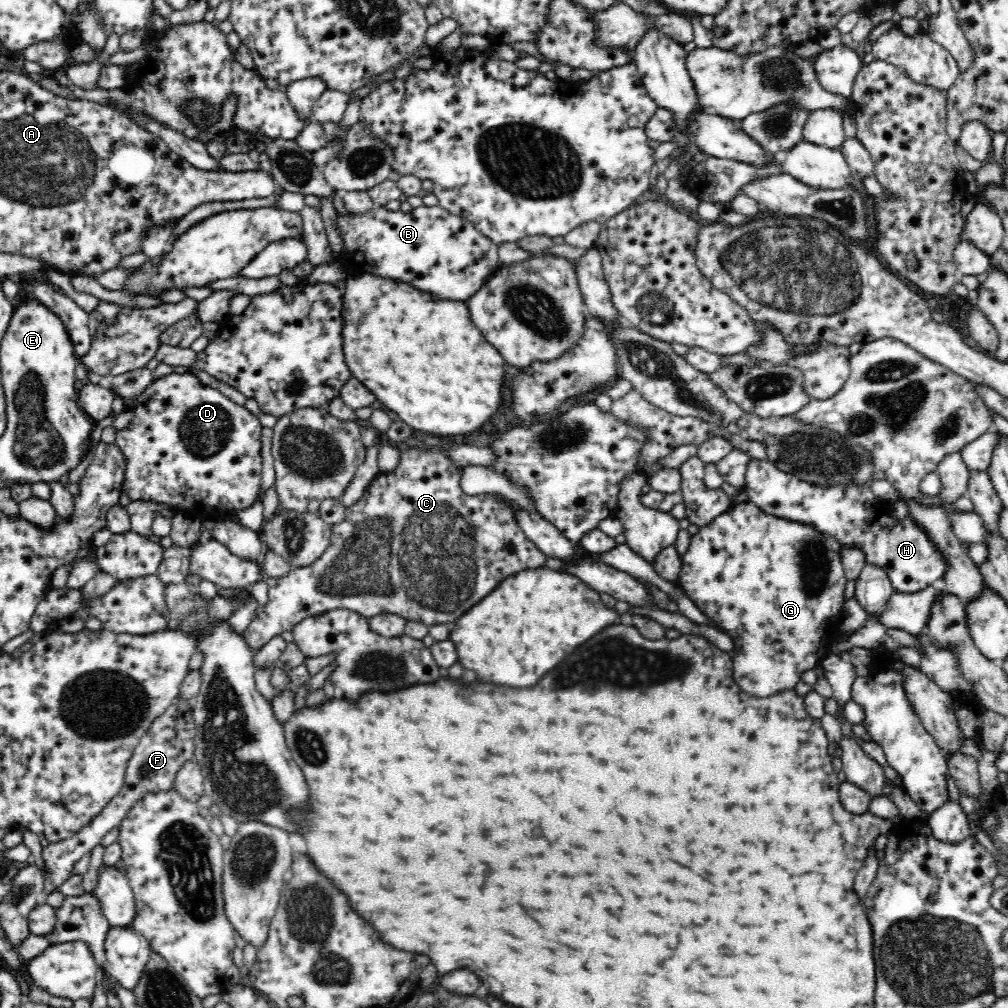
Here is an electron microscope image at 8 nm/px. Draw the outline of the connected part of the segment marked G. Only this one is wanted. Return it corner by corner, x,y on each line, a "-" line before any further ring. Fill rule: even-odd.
750,501
734,504
728,512
716,516
711,521
708,526
699,528
699,532
691,536
690,547
682,556
682,570
680,570
677,585
682,588
686,596
704,615
707,615
718,624
719,630
724,630
726,634
732,637
734,650
730,652
730,655
732,655
734,681
742,687
744,692
756,697
767,697
780,691
794,689
800,680
800,675
804,671
816,668
822,658
830,652
831,645
835,643
835,640
842,636
840,632
840,617
847,602
844,590
846,590
845,584
848,582
846,573
844,573
844,567
842,567
841,550
843,546
830,534
819,532
808,524
801,524
800,522
793,522
792,520
770,515
763,512
756,504

